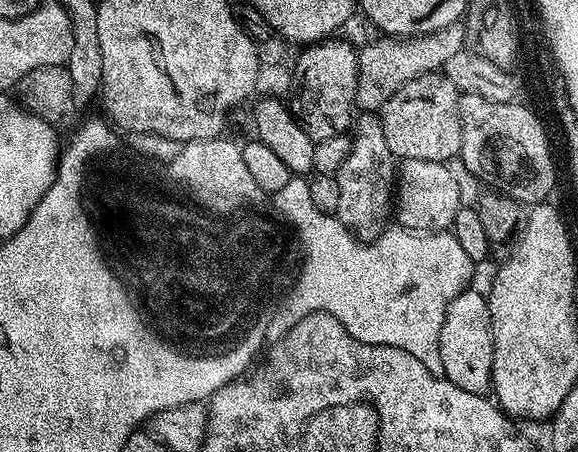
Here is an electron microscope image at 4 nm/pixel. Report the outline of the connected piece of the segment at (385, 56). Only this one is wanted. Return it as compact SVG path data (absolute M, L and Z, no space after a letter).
M453 24L435 34L413 36L409 39L380 36L375 42L362 46L358 52L357 107L365 113L378 112L403 85L419 76L442 70L448 59L465 48L465 28L462 24Z

